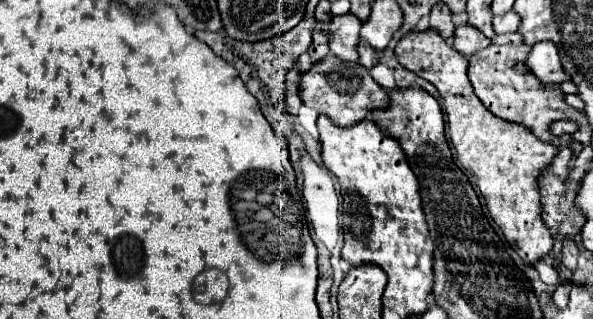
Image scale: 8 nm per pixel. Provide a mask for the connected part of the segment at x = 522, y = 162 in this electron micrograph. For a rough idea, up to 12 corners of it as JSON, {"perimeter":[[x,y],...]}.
{"perimeter":[[435,30],[395,56],[437,88],[456,164],[527,266],[553,248],[539,178],[557,148],[493,116]]}

